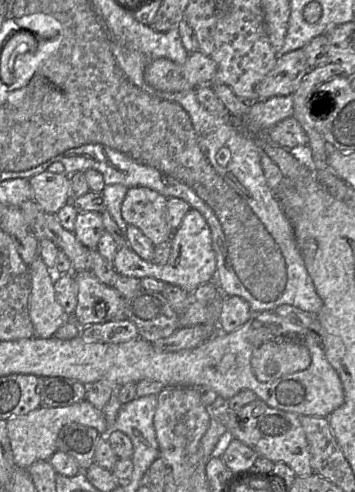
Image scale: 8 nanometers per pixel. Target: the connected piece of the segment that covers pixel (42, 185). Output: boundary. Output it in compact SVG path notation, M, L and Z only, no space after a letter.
M44 171L32 176L33 199L44 211L56 214L70 199L70 175Z

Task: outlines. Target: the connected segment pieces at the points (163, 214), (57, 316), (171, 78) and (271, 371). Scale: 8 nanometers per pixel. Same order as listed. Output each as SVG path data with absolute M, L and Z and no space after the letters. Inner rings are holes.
M148 187L128 188L121 214L127 224L141 230L154 246L168 242L174 232L167 223L167 198Z
M38 255L28 266L31 282L29 315L34 327L34 337L54 337L66 322L66 313L55 297L56 275Z
M201 51L189 53L187 61L180 65L167 58L158 58L147 65L146 83L163 92L181 92L200 85L211 85L217 74L217 64Z
M276 337L263 343L252 353L253 374L261 382L274 381L284 375L305 370L311 364L306 346Z

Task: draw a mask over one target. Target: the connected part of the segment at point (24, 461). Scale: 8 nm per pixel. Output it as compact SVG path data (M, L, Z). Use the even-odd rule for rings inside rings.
M86 399L67 407L39 408L23 416L12 417L6 421L7 434L10 440L13 461L17 468L28 469L34 462L49 460L56 448L56 441L61 428L68 423L77 423L96 429L101 436L106 436L112 427L109 427L101 411Z

